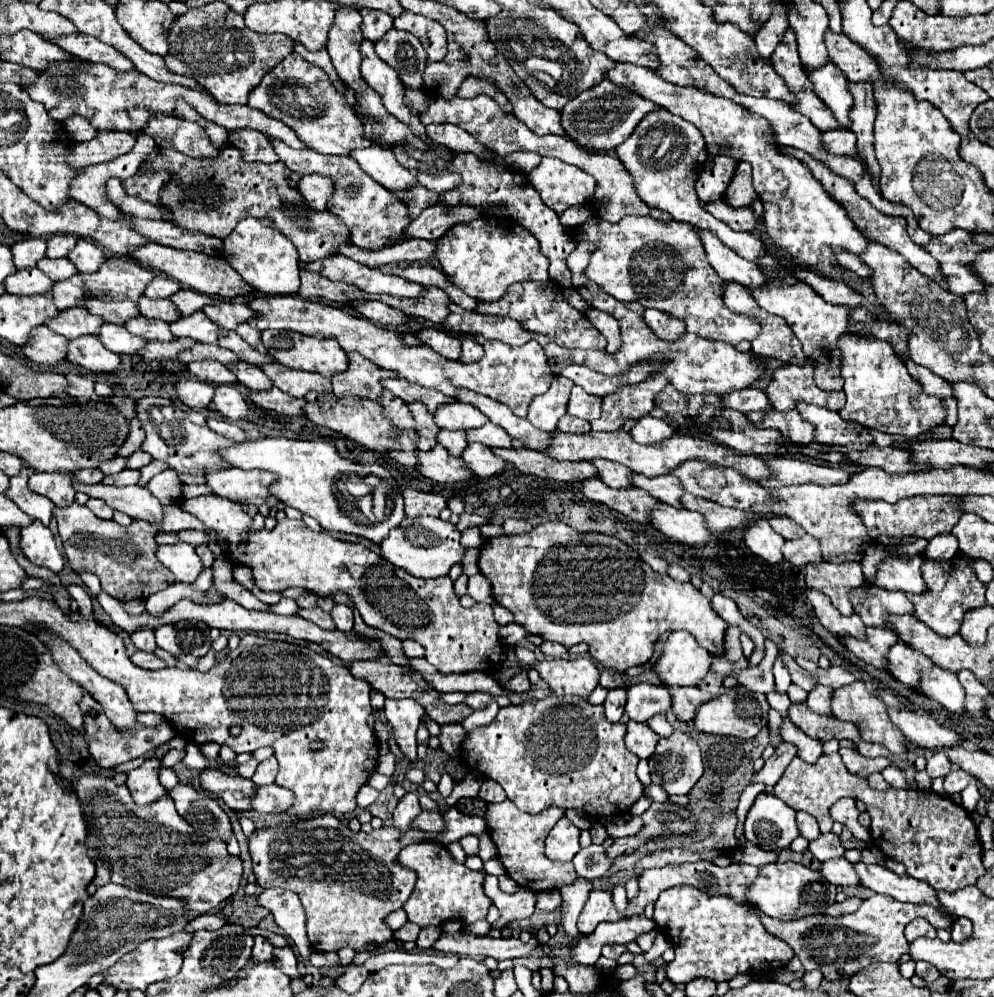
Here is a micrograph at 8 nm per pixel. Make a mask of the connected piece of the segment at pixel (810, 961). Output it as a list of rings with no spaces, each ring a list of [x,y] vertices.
[[[871,895],[863,901],[861,909],[851,915],[807,915],[795,921],[779,921],[775,917],[769,917],[761,911],[757,911],[763,927],[775,935],[777,939],[791,945],[795,957],[801,959],[805,971],[819,969],[827,981],[835,981],[841,977],[851,977],[859,969],[871,965],[871,963],[899,963],[901,955],[907,951],[907,941],[903,935],[903,929],[907,923],[911,923],[917,917],[927,919],[935,929],[951,929],[953,919],[945,913],[941,913],[937,907],[929,903],[913,905],[913,903],[901,903],[889,895]]]

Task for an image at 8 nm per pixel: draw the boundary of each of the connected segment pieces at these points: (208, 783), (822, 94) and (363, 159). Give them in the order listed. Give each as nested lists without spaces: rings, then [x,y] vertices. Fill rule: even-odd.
[[[207,767],[199,775],[199,785],[203,791],[209,791],[219,799],[223,799],[229,809],[235,809],[235,811],[251,809],[249,793],[255,791],[255,783],[251,779],[229,777],[219,769]]]
[[[823,65],[823,69],[815,69],[817,73],[807,73],[811,83],[815,85],[817,97],[833,111],[835,119],[841,127],[849,127],[849,111],[853,107],[853,95],[849,91],[849,81],[839,73],[839,67]]]
[[[371,145],[367,149],[351,151],[351,157],[361,165],[361,169],[371,179],[381,183],[389,191],[391,189],[407,189],[407,185],[411,185],[411,181],[415,181],[415,175],[411,171],[403,169],[395,161],[395,155],[391,153],[391,149]]]

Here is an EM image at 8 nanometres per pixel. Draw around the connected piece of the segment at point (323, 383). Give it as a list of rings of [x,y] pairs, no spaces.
[[[279,363],[263,365],[263,371],[273,381],[273,385],[291,397],[305,397],[309,391],[317,393],[331,393],[331,381],[327,377],[319,377],[319,373],[311,371],[297,371],[289,369]]]

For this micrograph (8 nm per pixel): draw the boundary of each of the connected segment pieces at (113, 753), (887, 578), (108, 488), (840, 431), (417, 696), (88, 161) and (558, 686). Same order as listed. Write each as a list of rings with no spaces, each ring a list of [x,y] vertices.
[[[85,693],[85,697],[83,697],[79,707],[83,709],[83,715],[85,715],[83,733],[85,733],[85,739],[89,743],[89,753],[93,755],[93,759],[101,767],[117,767],[117,765],[121,765],[121,763],[125,763],[129,759],[135,759],[135,757],[147,753],[149,749],[165,745],[167,741],[171,741],[177,735],[175,729],[171,729],[171,725],[167,721],[163,721],[157,727],[143,727],[143,725],[139,725],[139,729],[135,729],[135,733],[131,733],[131,737],[123,737],[123,733],[119,733],[111,725],[111,721],[107,719],[107,715],[103,713],[103,707],[89,693]]]
[[[889,557],[879,565],[875,585],[887,591],[903,591],[903,593],[925,593],[927,585],[921,577],[923,557]]]
[[[73,479],[75,491],[83,491],[89,497],[99,497],[107,501],[115,511],[127,513],[131,519],[143,519],[147,523],[163,523],[163,505],[157,501],[155,495],[151,495],[145,487],[129,485],[129,487],[115,487],[115,485],[83,485]]]
[[[795,403],[801,417],[815,427],[813,439],[825,445],[845,445],[849,449],[867,449],[871,445],[871,435],[861,425],[843,421],[837,411],[811,403]]]
[[[375,659],[375,661],[351,661],[349,663],[349,671],[353,673],[355,679],[363,679],[373,689],[381,691],[387,699],[415,699],[419,705],[423,705],[423,709],[427,709],[431,719],[437,721],[439,725],[443,725],[443,721],[463,721],[463,719],[467,719],[473,713],[473,709],[463,705],[463,703],[455,707],[455,715],[445,715],[445,709],[449,709],[449,705],[445,705],[443,701],[441,701],[441,707],[433,707],[435,703],[439,703],[439,697],[437,697],[439,693],[417,671],[413,671],[409,667],[395,665],[395,663],[385,663],[385,661]]]
[[[107,131],[99,133],[91,143],[75,143],[71,153],[71,165],[89,167],[97,163],[107,163],[117,155],[129,153],[135,145],[135,135],[127,131]]]
[[[587,657],[577,659],[551,659],[533,665],[541,679],[545,679],[555,695],[587,697],[599,681],[597,665]]]

